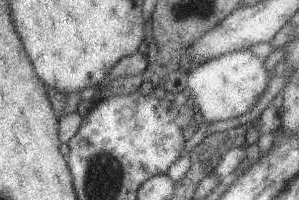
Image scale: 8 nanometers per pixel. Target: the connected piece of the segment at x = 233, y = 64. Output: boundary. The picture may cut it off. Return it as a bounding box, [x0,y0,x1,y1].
[186,49,273,120]

